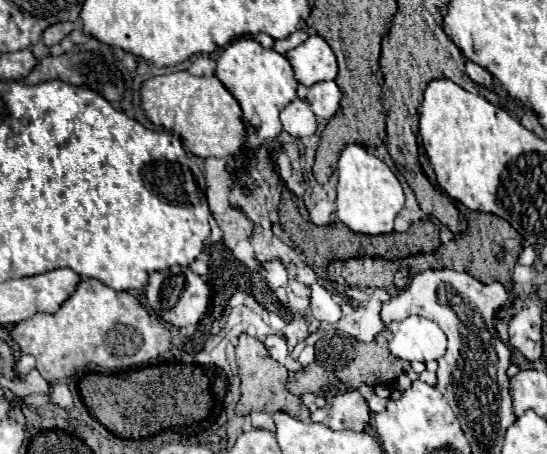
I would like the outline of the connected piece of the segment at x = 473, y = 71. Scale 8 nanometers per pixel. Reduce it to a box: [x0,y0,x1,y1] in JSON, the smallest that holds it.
[466,62,494,88]

